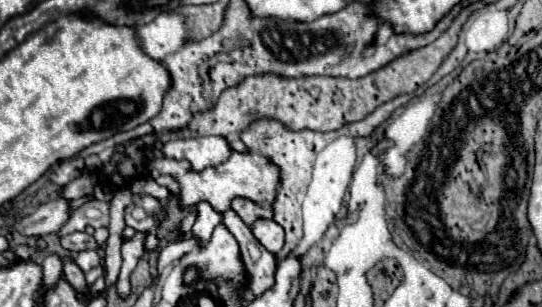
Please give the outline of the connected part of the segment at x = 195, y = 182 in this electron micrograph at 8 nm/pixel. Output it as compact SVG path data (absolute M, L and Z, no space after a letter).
M233 152L225 162L205 168L203 172L193 172L187 160L173 160L163 156L159 160L149 162L149 174L175 176L179 182L181 206L195 206L201 200L207 200L217 212L225 212L231 206L231 198L237 198L237 196L249 198L257 204L263 204L263 202L273 204L279 188L279 168L275 168L275 164L271 164L271 160L267 160L263 154L255 154L255 152L247 152L247 154Z

